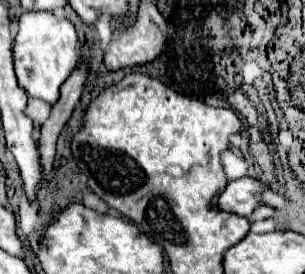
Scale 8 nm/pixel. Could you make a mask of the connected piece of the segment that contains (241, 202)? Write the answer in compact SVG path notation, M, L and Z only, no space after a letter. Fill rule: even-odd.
M249 177L233 179L217 197L217 209L237 213L237 215L249 215L257 205L255 193L259 189L261 189L261 183L255 179L249 179Z

